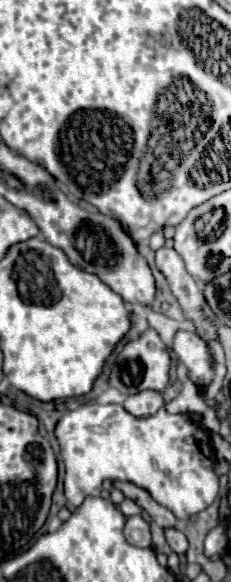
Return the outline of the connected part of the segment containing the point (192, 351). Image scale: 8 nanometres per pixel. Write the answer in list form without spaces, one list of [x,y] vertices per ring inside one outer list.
[[[179,330],[173,340],[173,350],[179,356],[179,360],[185,364],[189,378],[199,388],[199,392],[205,390],[211,384],[213,374],[215,374],[215,370],[211,366],[213,364],[211,350],[205,344],[205,340],[201,340],[193,332]]]

